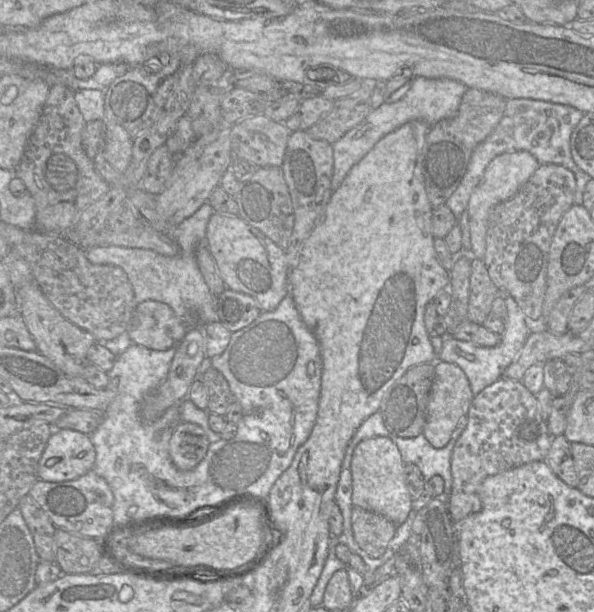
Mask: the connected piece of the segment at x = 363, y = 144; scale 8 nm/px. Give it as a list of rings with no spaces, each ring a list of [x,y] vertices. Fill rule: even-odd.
[[[415,77],[410,89],[401,100],[395,103],[384,102],[377,109],[373,109],[361,123],[332,144],[334,159],[331,179],[332,191],[338,189],[350,169],[387,134],[410,121],[423,121],[432,127],[441,120],[455,116],[467,89],[464,84],[448,78]]]

